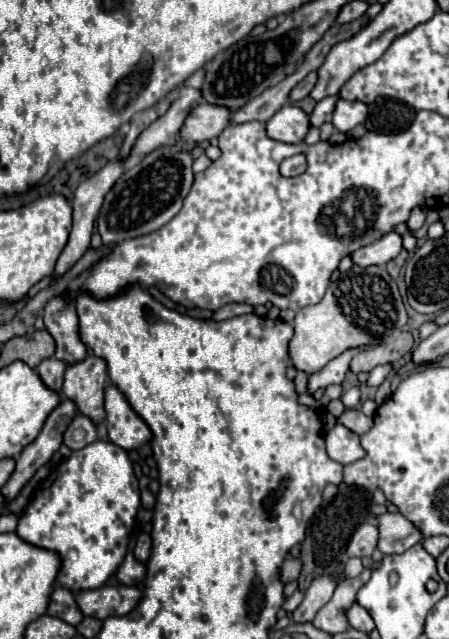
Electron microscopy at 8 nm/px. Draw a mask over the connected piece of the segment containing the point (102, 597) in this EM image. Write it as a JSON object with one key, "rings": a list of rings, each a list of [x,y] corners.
{"rings":[[[101,586],[93,590],[83,590],[75,594],[77,608],[83,616],[93,616],[105,620],[107,616],[123,616],[127,614],[139,600],[137,588],[115,588],[115,586]]]}

